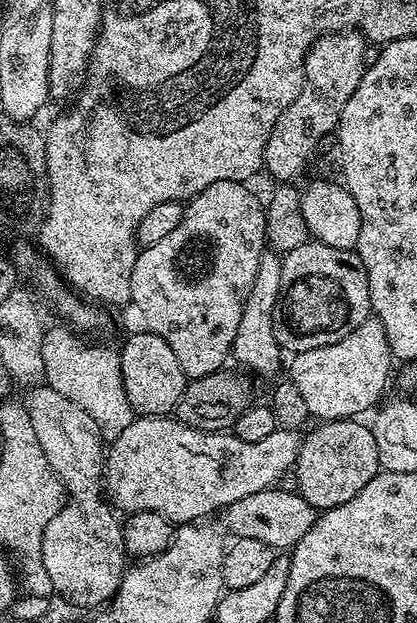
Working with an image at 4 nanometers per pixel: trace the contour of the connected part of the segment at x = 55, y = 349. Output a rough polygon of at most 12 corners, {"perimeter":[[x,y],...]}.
{"perimeter":[[63,324],[41,340],[46,385],[81,404],[104,439],[137,415],[118,349]]}

